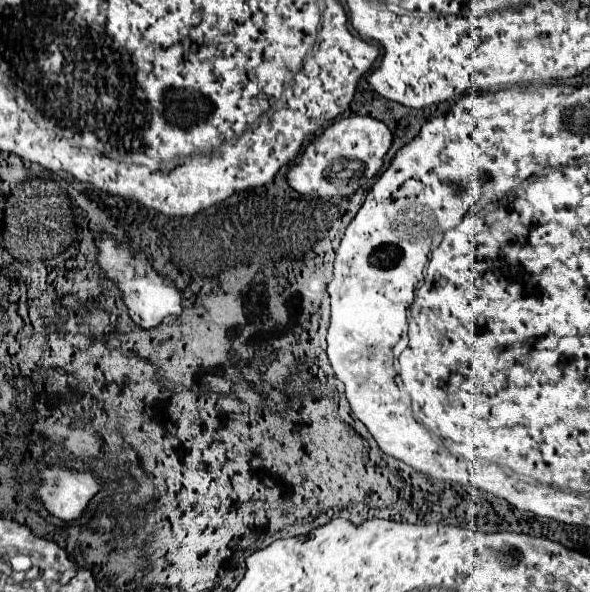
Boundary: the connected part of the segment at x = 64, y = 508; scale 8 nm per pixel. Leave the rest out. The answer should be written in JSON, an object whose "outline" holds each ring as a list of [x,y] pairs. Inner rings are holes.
{"outline":[[[43,467],[41,479],[45,485],[39,487],[35,495],[45,503],[49,513],[63,521],[79,517],[89,499],[101,489],[101,483],[91,473],[81,473],[77,469]]]}

